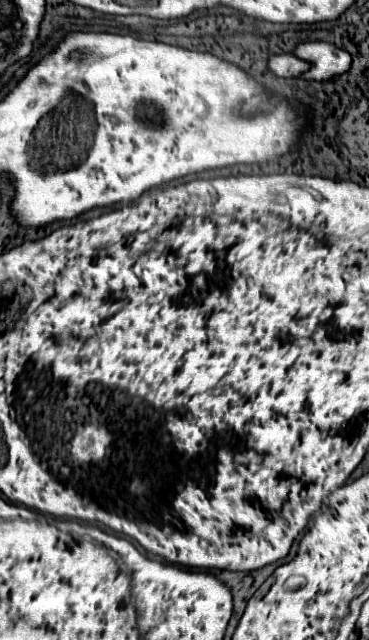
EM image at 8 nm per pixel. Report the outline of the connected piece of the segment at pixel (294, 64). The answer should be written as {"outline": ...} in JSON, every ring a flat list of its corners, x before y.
{"outline":[[278,54,270,57,268,69,270,69,272,73,276,73,278,77,293,78,300,77,302,73,306,73,308,65,306,65,302,59,298,59,296,55]]}

